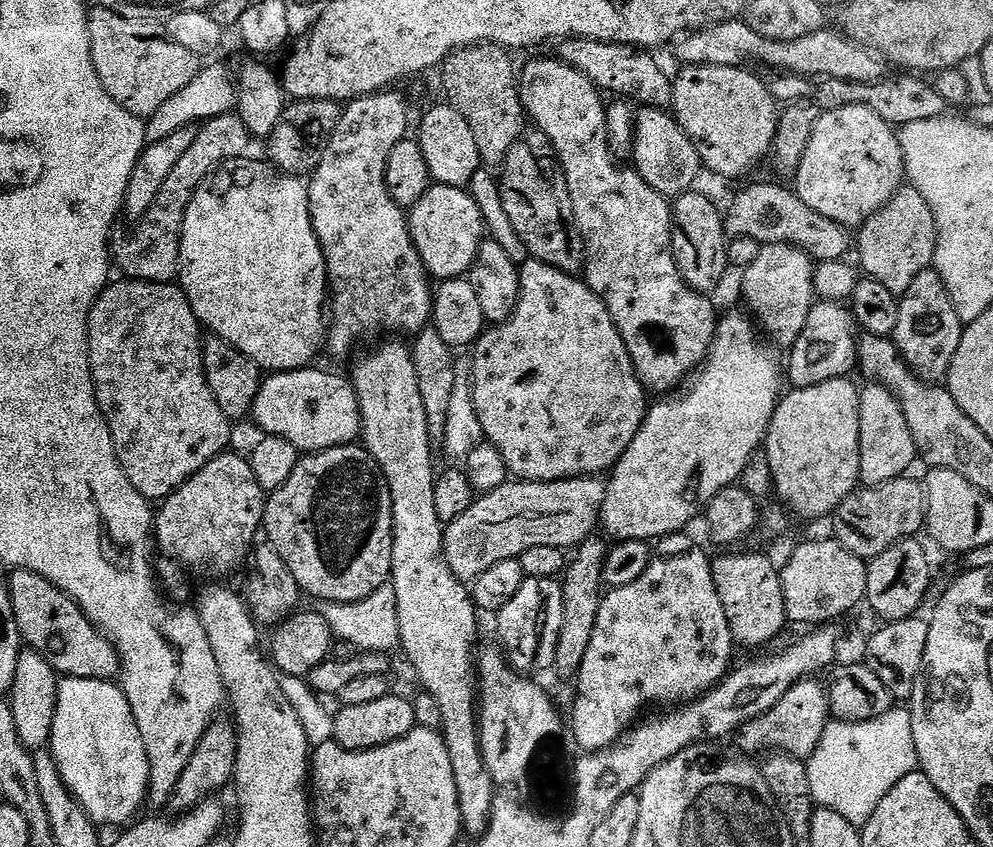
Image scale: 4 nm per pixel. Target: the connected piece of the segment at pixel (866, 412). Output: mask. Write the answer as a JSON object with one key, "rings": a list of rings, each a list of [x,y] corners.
{"rings":[[[875,382],[865,383],[865,388],[859,389],[860,394],[860,484],[866,488],[873,488],[879,484],[885,484],[891,480],[897,480],[899,476],[909,471],[912,463],[917,463],[918,449],[910,426],[906,422],[906,414],[902,406],[896,401],[893,394],[883,384]]]}

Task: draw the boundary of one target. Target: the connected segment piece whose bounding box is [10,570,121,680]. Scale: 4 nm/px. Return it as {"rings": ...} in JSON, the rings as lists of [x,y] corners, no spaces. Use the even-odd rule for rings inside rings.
{"rings":[[[16,570],[11,575],[12,609],[21,637],[31,649],[43,652],[57,673],[91,680],[112,680],[115,672],[117,675],[121,671],[115,643],[88,619],[71,596],[36,572]]]}

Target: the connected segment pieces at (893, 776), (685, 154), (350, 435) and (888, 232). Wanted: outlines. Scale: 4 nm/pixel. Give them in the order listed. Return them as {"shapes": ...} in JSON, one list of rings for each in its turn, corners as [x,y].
{"shapes":[[[[896,706],[891,712],[862,722],[833,719],[824,727],[818,746],[806,760],[812,799],[819,807],[842,814],[846,822],[863,826],[878,810],[882,798],[906,774],[917,771],[919,762],[912,713],[907,707]]],[[[644,108],[638,116],[638,127],[634,132],[634,149],[636,161],[634,167],[641,178],[655,192],[660,192],[665,198],[675,198],[681,192],[689,191],[696,180],[696,175],[702,172],[700,151],[696,143],[684,133],[680,123],[671,111],[662,108]]],[[[309,366],[307,368],[297,368],[294,372],[274,372],[265,375],[260,381],[260,389],[256,395],[256,401],[252,403],[252,410],[250,413],[251,419],[256,419],[256,424],[261,428],[261,433],[269,436],[285,436],[296,451],[301,454],[319,454],[325,452],[328,448],[343,448],[351,445],[353,442],[359,441],[362,436],[362,423],[360,420],[360,403],[356,397],[356,389],[352,387],[347,379],[344,380],[340,376],[335,376],[332,372],[323,372],[322,369],[316,368],[317,366]]],[[[911,186],[901,187],[892,197],[892,201],[882,210],[875,212],[870,219],[859,229],[858,248],[860,244],[860,264],[864,267],[863,275],[869,280],[882,282],[886,290],[902,294],[918,278],[918,274],[929,271],[936,259],[936,223],[930,206],[926,206],[926,198],[918,189]]]]}

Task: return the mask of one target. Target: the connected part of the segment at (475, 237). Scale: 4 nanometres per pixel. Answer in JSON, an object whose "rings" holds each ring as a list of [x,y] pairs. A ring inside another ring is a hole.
{"rings":[[[433,183],[427,194],[410,210],[408,229],[414,246],[433,281],[455,280],[471,273],[480,245],[486,239],[486,225],[471,191]]]}

